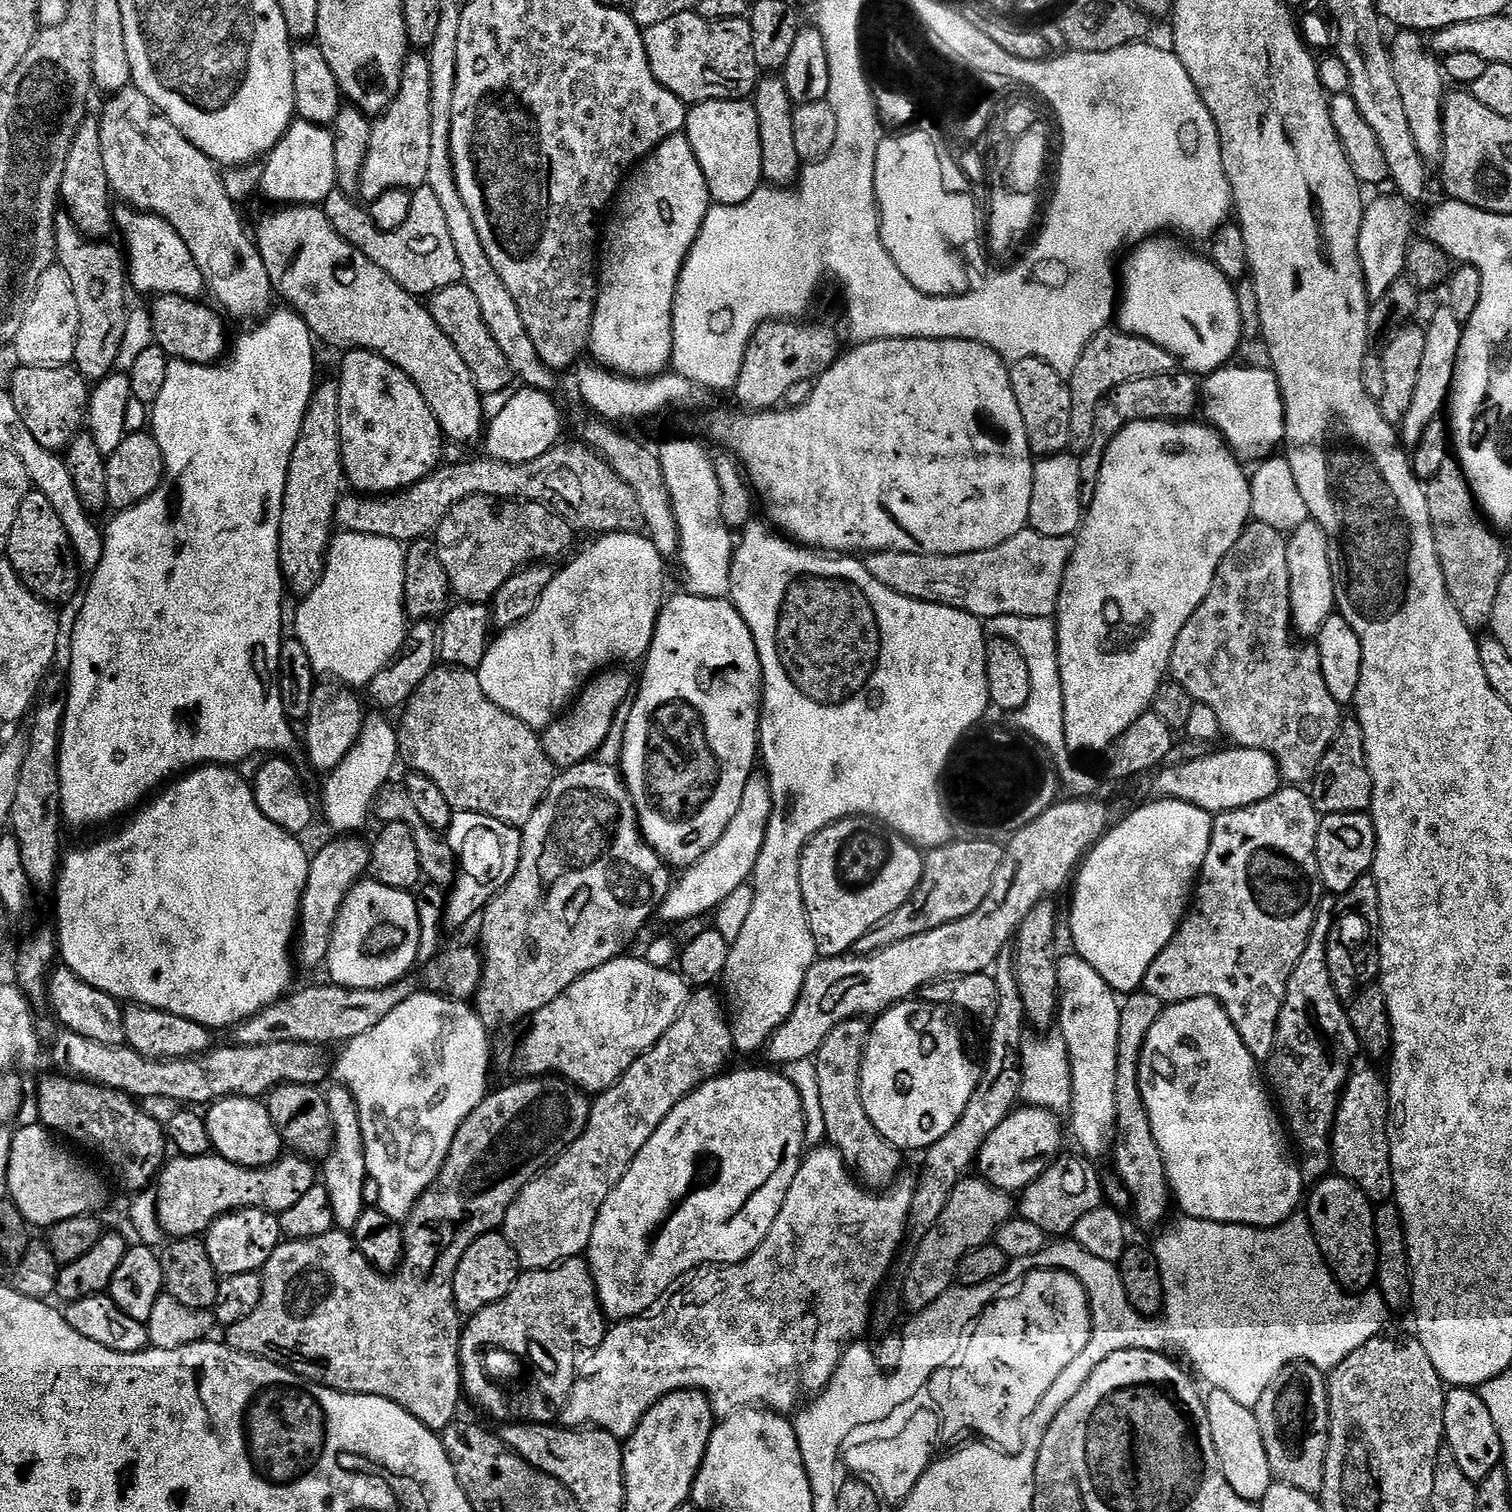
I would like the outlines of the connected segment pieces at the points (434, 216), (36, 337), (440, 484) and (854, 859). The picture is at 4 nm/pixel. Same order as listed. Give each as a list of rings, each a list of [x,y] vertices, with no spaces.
[[[431,186],[417,188],[411,195],[409,217],[400,229],[393,232],[380,230],[372,220],[371,211],[357,203],[347,192],[332,192],[325,198],[322,207],[330,226],[338,230],[340,237],[362,250],[370,262],[394,278],[394,282],[398,282],[398,286],[405,288],[411,296],[428,298],[446,286],[463,281],[462,262],[458,262],[458,250],[454,250],[450,229],[446,227],[445,201],[440,201],[439,194]]]
[[[50,266],[42,274],[30,306],[24,309],[22,330],[14,341],[19,363],[30,368],[71,365],[76,359],[79,321],[78,298],[74,298],[74,286],[70,286],[70,274],[59,266]]]
[[[491,458],[484,460],[466,460],[461,462],[448,462],[436,469],[432,475],[427,476],[422,482],[404,489],[402,492],[391,494],[348,494],[341,495],[336,504],[336,519],[334,521],[337,529],[344,528],[345,533],[366,534],[378,538],[390,538],[397,542],[411,542],[431,537],[436,527],[462,502],[471,496],[494,496],[499,497],[502,492],[502,465],[500,461]]]
[[[849,818],[823,828],[809,840],[800,857],[802,898],[808,915],[808,925],[816,939],[816,950],[821,957],[851,953],[867,932],[877,928],[883,920],[895,914],[914,894],[924,873],[924,856],[911,840],[871,818]]]

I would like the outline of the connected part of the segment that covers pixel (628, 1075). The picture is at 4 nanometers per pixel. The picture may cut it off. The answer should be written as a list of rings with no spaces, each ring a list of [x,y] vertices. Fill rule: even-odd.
[[[701,987],[691,993],[687,1006],[674,1026],[670,1026],[670,1030],[662,1034],[662,1038],[649,1052],[643,1052],[625,1070],[623,1078],[615,1086],[595,1097],[587,1130],[545,1172],[533,1178],[522,1194],[518,1194],[506,1214],[502,1231],[518,1254],[521,1269],[555,1268],[563,1260],[579,1257],[587,1249],[590,1234],[594,1234],[594,1222],[606,1198],[616,1189],[618,1182],[622,1182],[626,1170],[630,1170],[642,1146],[650,1142],[654,1130],[662,1126],[678,1102],[685,1100],[692,1091],[721,1075],[729,1067],[728,1059],[736,1052],[732,1022],[728,1019],[725,1001],[719,995],[716,997],[712,991],[711,987]]]

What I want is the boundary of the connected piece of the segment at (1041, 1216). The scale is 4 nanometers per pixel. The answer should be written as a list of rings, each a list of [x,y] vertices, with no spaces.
[[[1061,1155],[1060,1159],[1034,1182],[1030,1182],[1030,1186],[1018,1196],[1019,1215],[1034,1222],[1034,1226],[1038,1226],[1052,1238],[1067,1237],[1074,1230],[1074,1226],[1078,1226],[1078,1218],[1083,1218],[1090,1214],[1090,1210],[1105,1203],[1104,1188],[1100,1185],[1099,1174],[1096,1173],[1097,1165],[1079,1155],[1068,1155]]]

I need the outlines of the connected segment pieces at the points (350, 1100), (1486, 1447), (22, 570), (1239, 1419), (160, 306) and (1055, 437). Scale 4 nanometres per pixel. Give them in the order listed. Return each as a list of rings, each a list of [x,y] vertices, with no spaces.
[[[336,1086],[333,1092],[327,1093],[328,1105],[330,1106],[330,1114],[334,1118],[334,1132],[336,1138],[331,1152],[328,1153],[322,1164],[322,1183],[330,1194],[330,1204],[334,1210],[334,1225],[339,1231],[351,1233],[358,1226],[358,1220],[362,1218],[366,1207],[364,1201],[364,1191],[369,1191],[370,1181],[368,1179],[368,1171],[366,1170],[366,1146],[362,1138],[362,1122],[356,1099],[352,1096],[352,1091],[343,1086]]]
[[[1453,1387],[1445,1395],[1444,1438],[1447,1448],[1454,1450],[1454,1458],[1458,1458],[1458,1466],[1462,1466],[1462,1474],[1466,1474],[1466,1478],[1479,1482],[1485,1480],[1494,1469],[1501,1467],[1504,1459],[1502,1438],[1479,1391]]]
[[[29,491],[20,504],[14,530],[10,530],[6,558],[26,587],[53,606],[59,605],[59,600],[70,599],[80,588],[82,568],[78,563],[77,549],[73,548],[66,526],[62,526],[62,518],[58,518],[58,510],[50,506],[50,498],[46,498],[46,494]]]
[[[1211,1389],[1206,1403],[1210,1418],[1210,1434],[1214,1434],[1214,1446],[1226,1474],[1226,1482],[1234,1486],[1234,1494],[1259,1502],[1264,1499],[1266,1490],[1274,1483],[1270,1470],[1270,1458],[1266,1458],[1266,1446],[1262,1442],[1262,1430],[1258,1430],[1258,1418],[1253,1409],[1242,1406],[1235,1398],[1230,1398],[1226,1390]]]
[[[156,296],[152,304],[152,328],[156,331],[155,343],[173,361],[185,360],[187,364],[219,365],[225,359],[224,351],[229,351],[230,336],[224,325],[225,317],[219,311],[211,312],[199,299],[191,296]]]
[[[1042,358],[1017,360],[1009,367],[1008,373],[1010,386],[1014,386],[1014,398],[1018,398],[1018,410],[1022,410],[1022,422],[1026,422],[1033,457],[1043,458],[1067,453],[1073,443],[1070,426],[1072,395],[1068,380]]]

